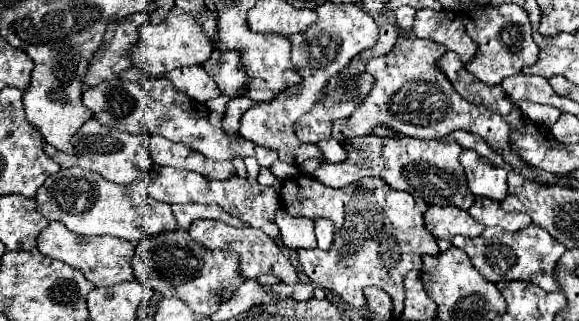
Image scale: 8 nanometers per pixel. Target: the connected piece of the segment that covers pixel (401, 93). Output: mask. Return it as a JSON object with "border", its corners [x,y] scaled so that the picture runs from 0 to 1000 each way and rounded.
{"border":[[[715,106],[708,118],[691,112],[684,143],[677,150],[674,168],[660,181],[642,181],[636,193],[636,224],[649,243],[649,268],[642,287],[632,299],[629,324],[598,374],[580,374],[573,424],[587,442],[598,442],[611,424],[636,424],[646,393],[667,386],[680,399],[687,417],[712,424],[712,430],[767,430],[770,417],[784,405],[808,405],[815,417],[829,417],[853,467],[864,467],[874,505],[884,517],[898,523],[898,542],[912,561],[922,548],[908,530],[905,498],[898,498],[881,461],[877,461],[877,424],[884,405],[902,405],[905,374],[902,349],[888,336],[881,355],[864,361],[839,330],[822,330],[812,324],[808,312],[794,305],[788,293],[784,268],[774,255],[774,237],[760,224],[756,187],[767,174],[774,150],[760,143],[743,125],[725,125]]]}

